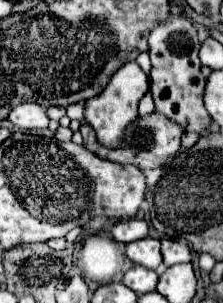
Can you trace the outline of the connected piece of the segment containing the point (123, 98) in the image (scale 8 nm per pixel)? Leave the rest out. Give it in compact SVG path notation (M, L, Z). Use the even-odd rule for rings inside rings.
M127 62L111 76L109 84L105 86L105 90L99 96L83 102L85 122L95 130L97 140L105 148L119 148L123 144L125 134L127 134L127 126L137 116L137 104L147 94L147 90L149 90L147 74L141 70L141 66L137 62Z

